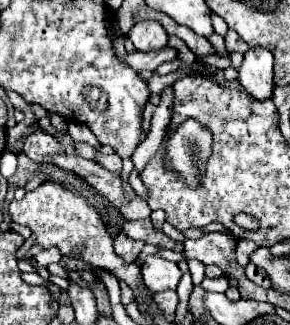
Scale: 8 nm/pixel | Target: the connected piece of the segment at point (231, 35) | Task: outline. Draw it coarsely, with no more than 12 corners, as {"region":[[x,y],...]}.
{"region":[[227,29],[227,51],[245,53],[249,45],[233,31]]}

